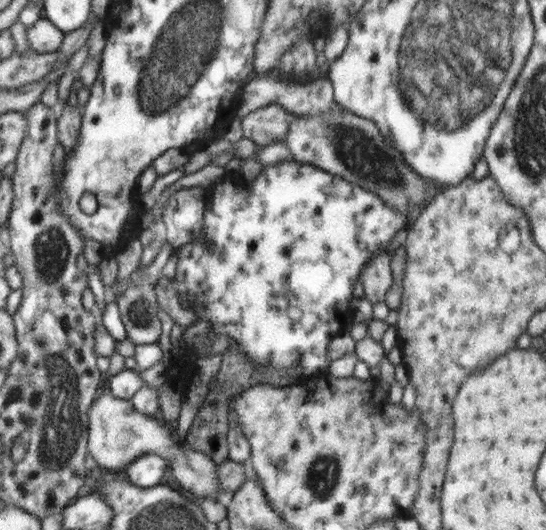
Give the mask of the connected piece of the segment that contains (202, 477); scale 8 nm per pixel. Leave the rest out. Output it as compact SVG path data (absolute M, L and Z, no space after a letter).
M103 392L103 394L97 397L97 401L93 402L91 409L88 411L88 448L89 455L94 459L95 463L99 467L105 467L105 469L126 469L133 461L136 461L137 457L141 457L141 454L155 453L160 455L161 458L169 462L169 471L172 479L178 481L178 484L185 489L189 496L194 496L196 500L200 498L210 498L227 504L227 497L229 496L227 491L220 491L217 485L217 464L213 462L208 455L201 452L197 452L191 447L183 447L181 444L176 443L176 437L171 429L167 429L163 420L159 420L153 415L143 415L137 412L133 407L130 400L117 399L113 397L109 392Z

